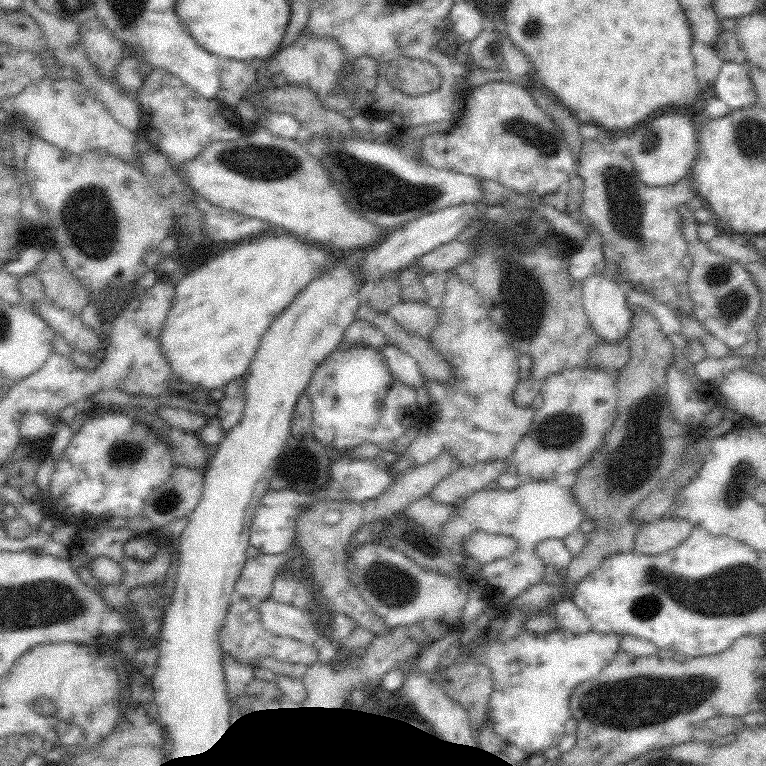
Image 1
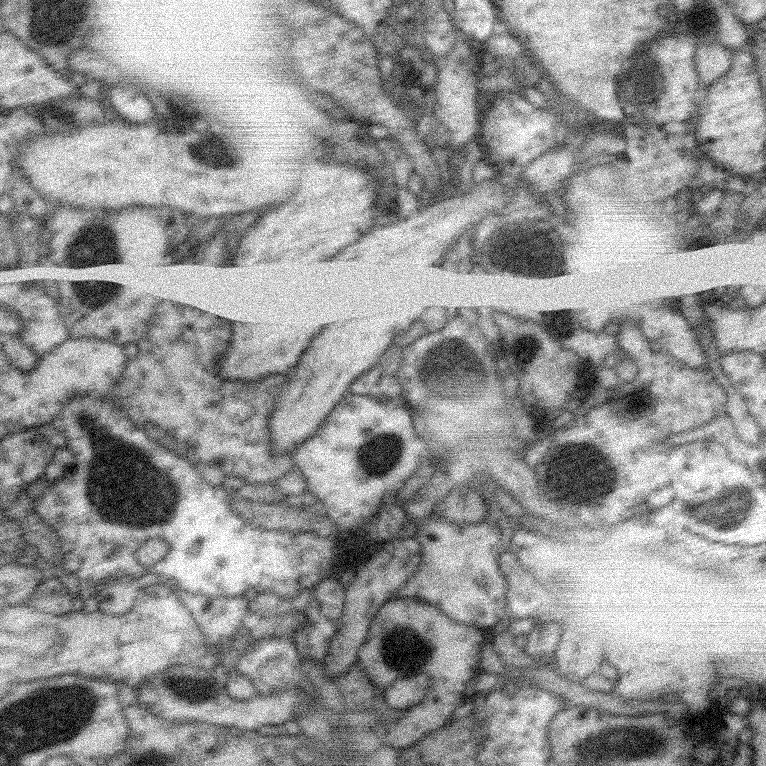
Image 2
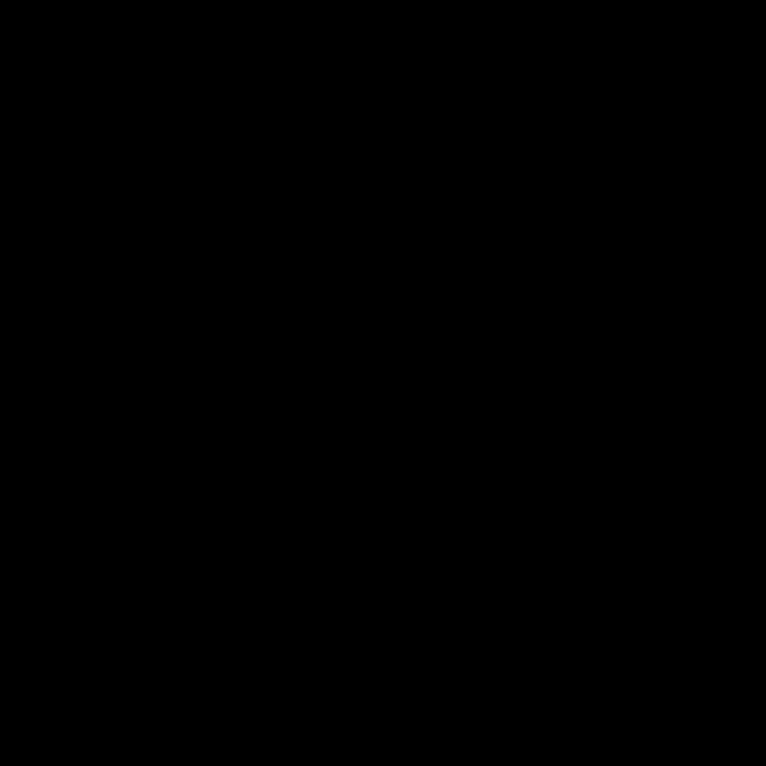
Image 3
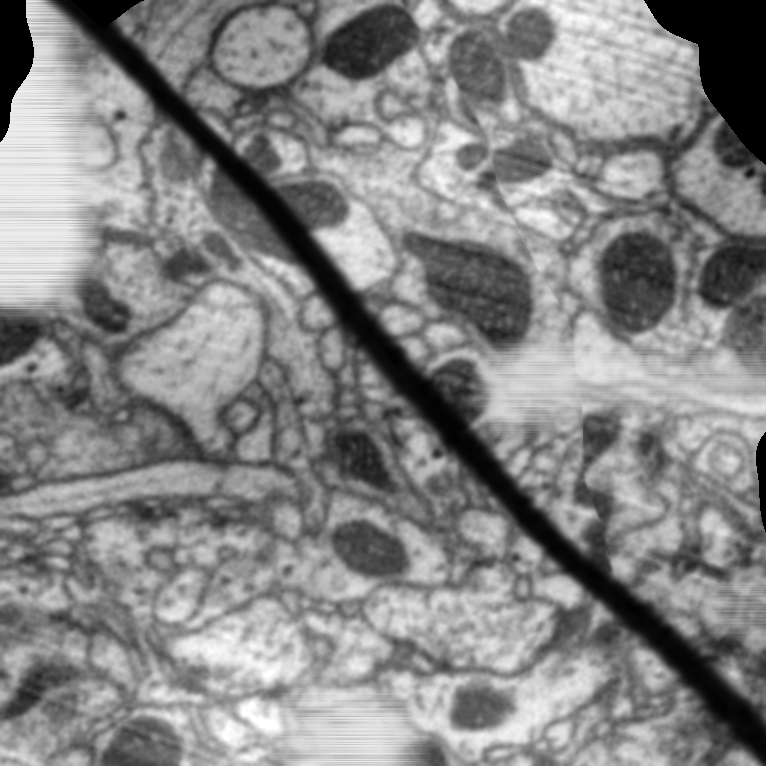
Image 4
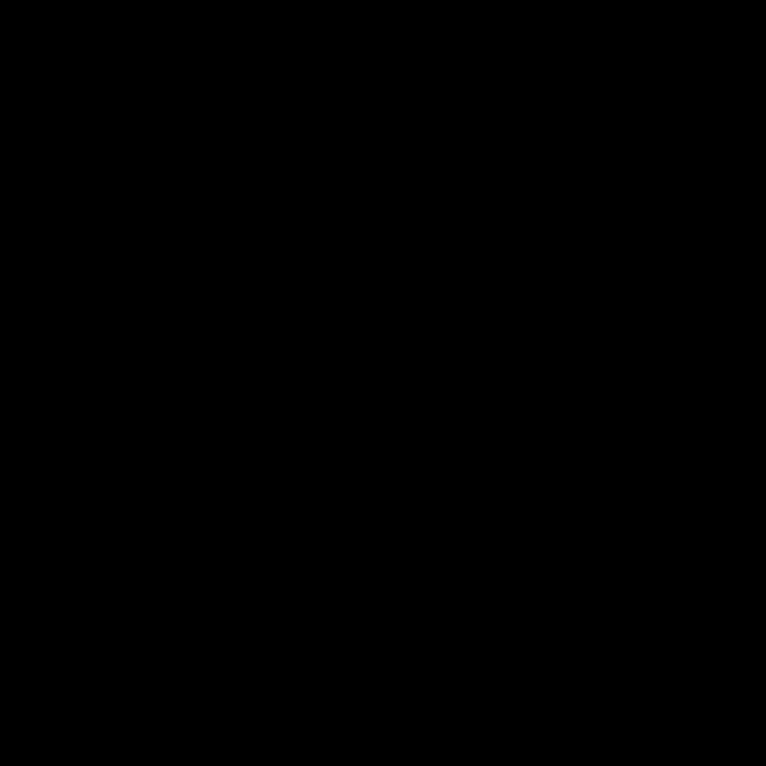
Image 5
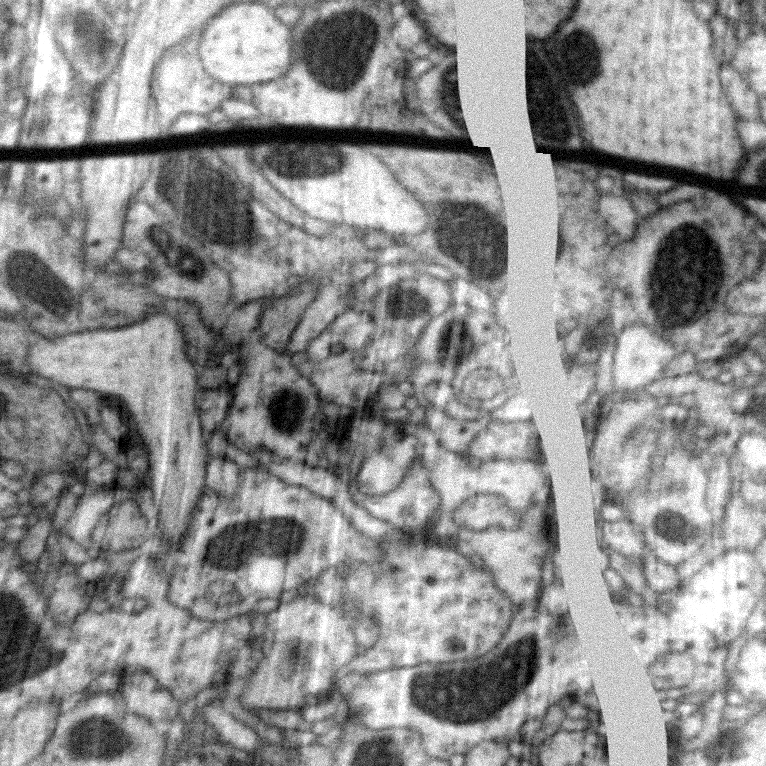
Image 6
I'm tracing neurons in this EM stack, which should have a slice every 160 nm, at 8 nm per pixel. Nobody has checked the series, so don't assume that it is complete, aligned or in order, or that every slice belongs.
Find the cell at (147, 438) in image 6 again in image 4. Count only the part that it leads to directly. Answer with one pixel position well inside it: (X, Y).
(199, 364)

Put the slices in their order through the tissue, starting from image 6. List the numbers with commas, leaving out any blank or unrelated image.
6, 4, 1, 2

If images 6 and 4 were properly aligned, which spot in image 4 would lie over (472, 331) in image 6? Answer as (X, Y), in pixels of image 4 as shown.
(470, 381)

